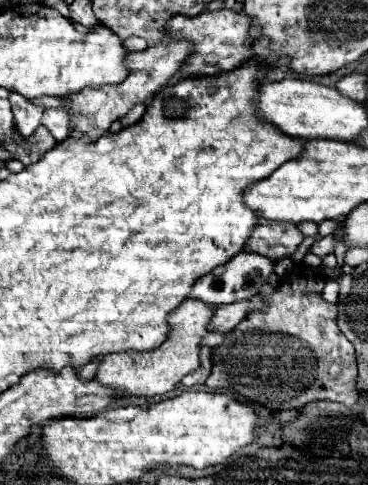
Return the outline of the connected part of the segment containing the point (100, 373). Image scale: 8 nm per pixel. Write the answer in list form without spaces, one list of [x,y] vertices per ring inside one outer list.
[[[185,299],[183,305],[179,305],[179,309],[175,309],[169,317],[171,333],[163,345],[151,351],[131,349],[123,353],[105,355],[101,359],[95,379],[101,381],[103,385],[125,389],[125,393],[133,397],[153,397],[153,395],[161,395],[175,389],[175,385],[185,375],[189,375],[201,365],[201,341],[209,333],[207,325],[211,323],[213,309],[215,309],[213,305],[203,305],[203,301]]]

